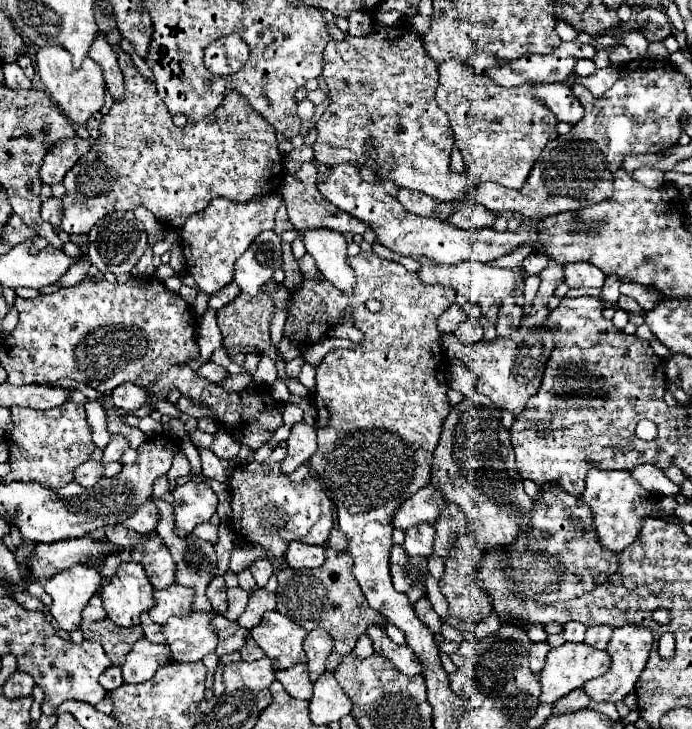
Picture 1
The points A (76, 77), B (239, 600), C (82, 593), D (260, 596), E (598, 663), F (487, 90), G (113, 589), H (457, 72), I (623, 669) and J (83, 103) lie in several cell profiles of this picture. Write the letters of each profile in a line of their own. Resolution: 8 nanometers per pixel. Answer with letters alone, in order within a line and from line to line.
A J
B
C
D
E
F H
G
I

